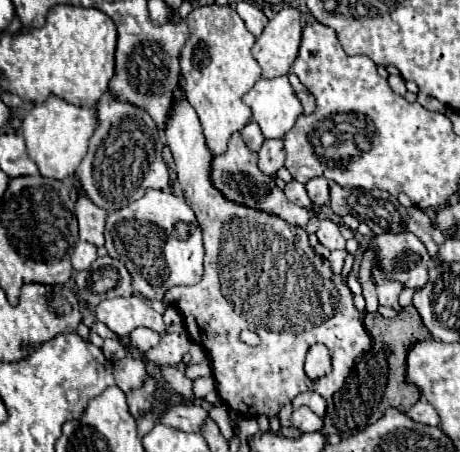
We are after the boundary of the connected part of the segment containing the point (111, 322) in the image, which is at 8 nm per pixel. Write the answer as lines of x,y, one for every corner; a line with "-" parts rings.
115,297
105,299
97,305
97,319
105,323
119,337
127,337
137,327
149,327
157,333
165,333
165,323
161,313
157,313
145,297

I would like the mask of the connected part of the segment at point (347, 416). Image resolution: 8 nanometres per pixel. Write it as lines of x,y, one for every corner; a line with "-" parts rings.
405,307
403,313
399,313
395,319
385,319
379,313
367,313
365,329
371,335
371,349
361,357
353,375
345,381
343,389
335,395
335,411
339,417
337,427
341,433
343,431
357,433
357,431
365,429
367,425
375,423
385,413
387,407
395,407
405,413
421,397
419,387
413,383
407,383
407,379
405,379
407,353
409,353
411,345
431,337
427,333
427,327
423,325
417,309

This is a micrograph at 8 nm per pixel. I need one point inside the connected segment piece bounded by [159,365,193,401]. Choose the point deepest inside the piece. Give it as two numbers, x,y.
175,379

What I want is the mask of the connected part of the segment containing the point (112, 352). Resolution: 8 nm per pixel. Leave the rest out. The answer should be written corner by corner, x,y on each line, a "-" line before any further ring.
105,339
105,343
103,343
103,353
105,353
105,357
107,357
109,361
119,361
119,359
123,359
123,357
129,355
129,353
125,351
125,347
123,347
117,339

